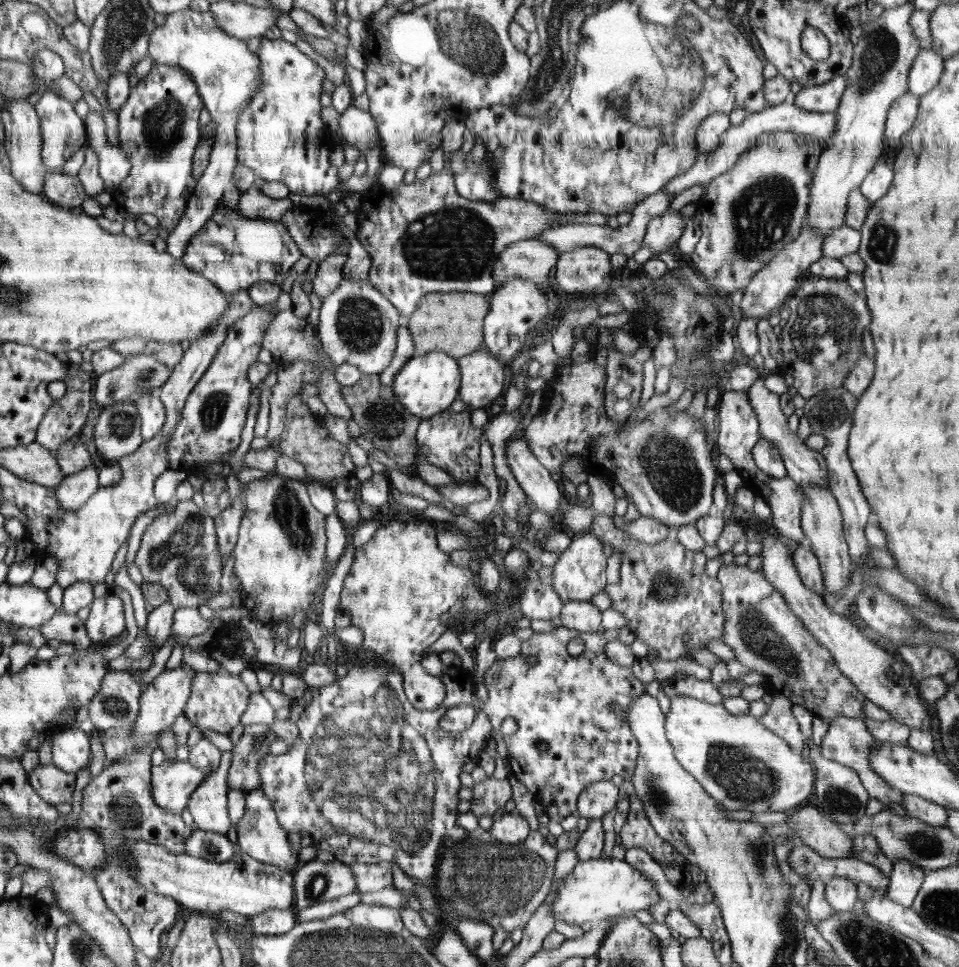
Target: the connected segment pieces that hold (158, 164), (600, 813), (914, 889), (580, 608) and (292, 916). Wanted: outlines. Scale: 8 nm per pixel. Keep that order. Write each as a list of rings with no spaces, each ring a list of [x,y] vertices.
[[[153,63],[151,71],[130,89],[128,100],[118,114],[119,146],[131,164],[128,176],[118,186],[118,192],[124,197],[123,206],[134,215],[154,214],[160,227],[168,229],[169,234],[182,219],[197,185],[192,167],[193,154],[201,140],[198,121],[202,99],[197,84],[183,68]]]
[[[600,780],[588,784],[577,801],[577,815],[589,821],[601,820],[616,806],[619,797],[619,788],[611,780]]]
[[[896,861],[890,876],[895,887],[888,888],[886,897],[892,902],[911,908],[926,873],[924,869],[910,864],[910,861]]]
[[[566,601],[559,617],[570,630],[596,632],[602,628],[601,611],[591,601]]]
[[[271,908],[249,918],[251,935],[274,936],[290,932],[298,924],[295,910]]]

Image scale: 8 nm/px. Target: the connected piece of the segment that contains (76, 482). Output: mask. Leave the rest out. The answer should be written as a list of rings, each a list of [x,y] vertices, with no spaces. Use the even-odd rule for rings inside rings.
[[[92,465],[72,476],[64,477],[63,482],[54,489],[59,506],[74,511],[81,508],[99,487],[99,473]]]

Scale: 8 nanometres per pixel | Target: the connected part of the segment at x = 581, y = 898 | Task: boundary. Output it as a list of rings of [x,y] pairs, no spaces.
[[[600,857],[578,862],[574,871],[566,875],[566,879],[563,879],[557,888],[551,911],[554,922],[562,921],[581,926],[585,922],[596,924],[614,917],[629,916],[637,910],[649,910],[660,899],[654,882],[640,870],[636,870],[625,860],[616,860],[613,857],[603,860]]]

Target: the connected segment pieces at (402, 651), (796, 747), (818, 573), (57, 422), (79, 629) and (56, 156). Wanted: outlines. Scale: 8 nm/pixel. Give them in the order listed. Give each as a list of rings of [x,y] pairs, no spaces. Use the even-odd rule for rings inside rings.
[[[396,516],[387,525],[380,525],[373,537],[355,552],[353,563],[344,579],[340,594],[340,608],[350,614],[352,624],[364,632],[363,647],[372,652],[374,658],[384,660],[398,667],[403,674],[404,695],[416,708],[431,711],[441,706],[444,700],[444,684],[441,677],[430,676],[420,666],[426,646],[436,642],[442,632],[446,632],[446,622],[442,624],[442,614],[464,598],[463,608],[468,612],[483,614],[490,608],[488,595],[476,588],[475,578],[469,567],[457,565],[450,555],[442,552],[436,542],[436,529],[426,526],[426,521],[407,522],[404,516]]]
[[[777,690],[771,692],[772,703],[767,713],[763,714],[759,721],[768,730],[777,734],[782,740],[788,743],[788,746],[794,751],[806,751],[806,739],[796,717],[791,712],[791,702]]]
[[[807,544],[799,546],[791,554],[798,575],[805,587],[820,596],[825,595],[824,576],[816,555]]]
[[[64,358],[64,364],[72,364],[72,367],[66,372],[64,381],[62,381],[67,386],[67,392],[63,398],[56,400],[56,403],[44,415],[42,422],[39,424],[38,436],[35,439],[35,443],[48,449],[54,458],[56,457],[56,451],[62,447],[62,444],[79,434],[83,428],[86,416],[90,412],[90,406],[92,406],[92,389],[95,379],[93,374],[84,372],[78,364],[71,363],[66,358]]]
[[[57,612],[52,620],[44,623],[38,629],[47,639],[54,639],[76,646],[78,649],[89,650],[93,647],[93,640],[88,636],[85,622],[78,615]]]
[[[52,90],[45,91],[35,106],[36,113],[41,118],[41,132],[43,137],[43,160],[55,169],[62,167],[65,162],[84,145],[88,145],[86,121],[83,121],[74,111],[71,101],[58,96]]]

